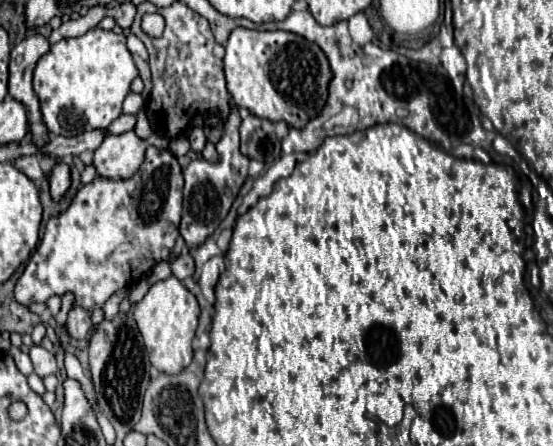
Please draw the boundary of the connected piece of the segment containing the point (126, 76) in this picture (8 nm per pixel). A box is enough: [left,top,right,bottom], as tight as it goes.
[33,27,139,137]

